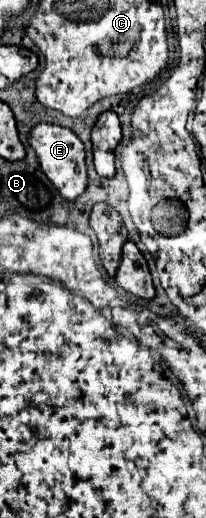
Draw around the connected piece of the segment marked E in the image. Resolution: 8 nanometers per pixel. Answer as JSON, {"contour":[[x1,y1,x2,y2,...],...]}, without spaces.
{"contour":[[38,123,30,131,28,141,30,141,32,149,38,155,42,171,56,185,56,189,60,191,60,195,64,199,76,199,78,195,82,195,86,191,88,175,86,175,86,163,84,163,84,145,76,137,76,133,72,133,68,127,50,125,50,123]]}

